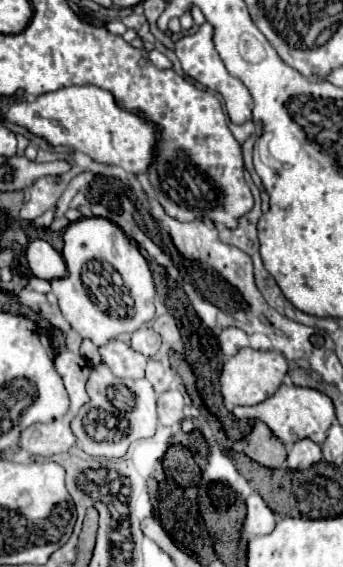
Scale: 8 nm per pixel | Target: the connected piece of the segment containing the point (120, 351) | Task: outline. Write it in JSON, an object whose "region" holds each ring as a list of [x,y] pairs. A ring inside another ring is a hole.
{"region":[[[112,339],[104,347],[100,347],[102,361],[110,367],[110,371],[118,377],[124,379],[138,379],[144,377],[144,367],[146,367],[146,357],[136,353],[130,345]]]}

